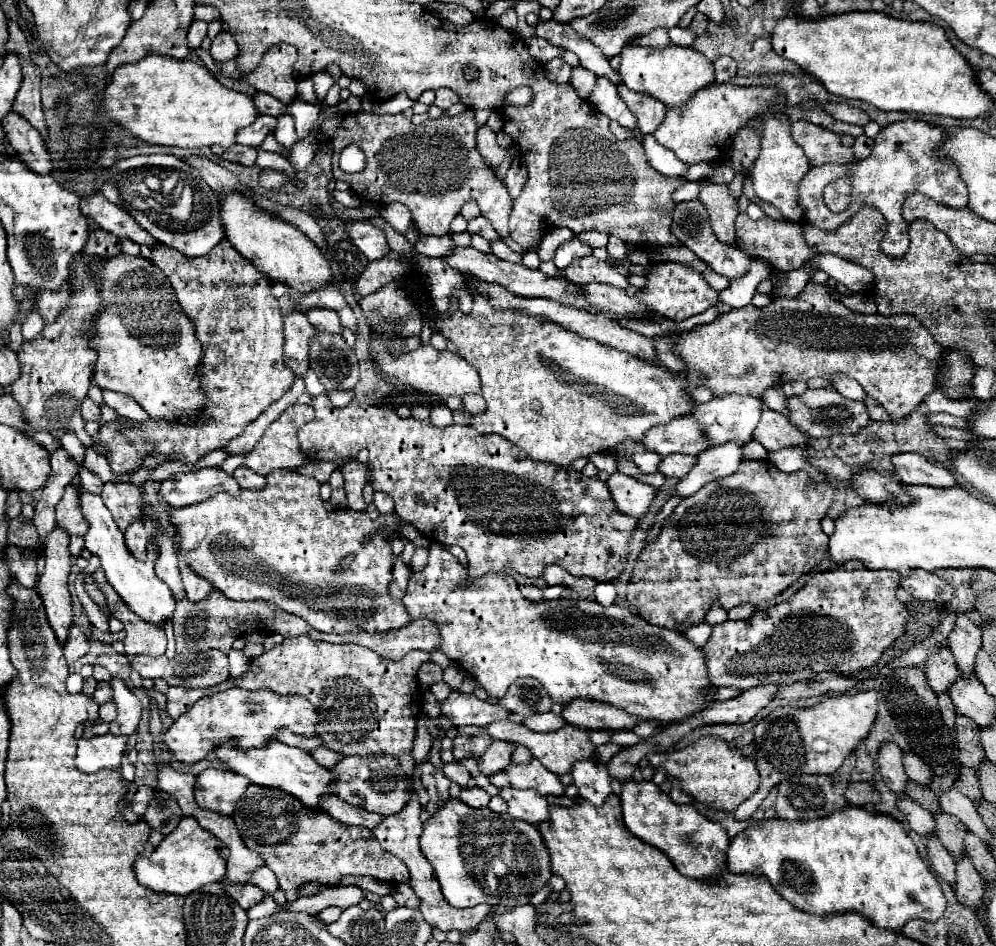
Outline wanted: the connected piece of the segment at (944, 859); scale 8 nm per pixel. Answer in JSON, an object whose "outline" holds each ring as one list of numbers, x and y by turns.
{"outline":[[929,835,929,837,925,837,925,849,927,849,927,857,929,857,931,867,949,885,953,885,953,881,955,881,955,859,949,855,949,851,943,847,943,843,937,841,937,837]]}

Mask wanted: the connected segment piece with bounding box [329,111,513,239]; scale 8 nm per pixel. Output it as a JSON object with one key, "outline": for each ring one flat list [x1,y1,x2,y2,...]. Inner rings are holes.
{"outline":[[473,111,457,117,439,117,413,125,403,113,375,115,355,113,359,125,353,129,339,127,329,139,333,145,333,175,339,181,351,185,351,191,373,205,387,205,399,201,409,207,413,225,423,235,445,235,449,223,461,211,461,205,475,199,499,237,509,237,507,219,511,213,511,197,507,187,495,177,493,169,485,165,477,147,475,133,477,123],[347,145,357,145,367,159,367,165,359,173,345,173,339,167,339,155]]}

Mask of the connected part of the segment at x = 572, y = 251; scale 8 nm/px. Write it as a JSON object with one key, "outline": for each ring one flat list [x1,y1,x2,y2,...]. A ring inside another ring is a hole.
{"outline":[[571,239,571,241,563,243,563,245,557,249,553,261,555,261,557,269,565,269,565,267,571,265,571,261,581,259,581,257,587,257,587,255,591,255,591,253,593,253,593,249,581,245,581,241,577,241,577,239]]}

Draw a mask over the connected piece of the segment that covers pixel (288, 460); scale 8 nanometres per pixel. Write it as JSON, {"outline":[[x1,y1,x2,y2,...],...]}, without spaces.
{"outline":[[289,405,279,419,275,419,269,429,265,431,265,435,261,437,261,441,253,447,251,453,247,453,245,465,249,469,253,469,259,475,267,475,273,469,285,467,285,469,299,469,303,463,307,463,305,455,301,453,299,445,297,445,297,429,301,429,301,425,305,425,307,421,311,421,315,417,315,411,311,405]]}

